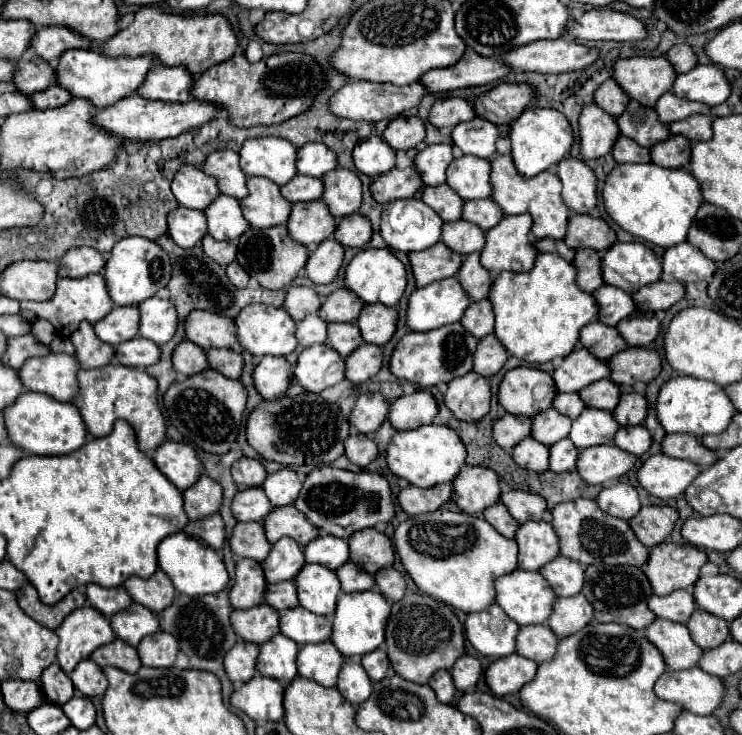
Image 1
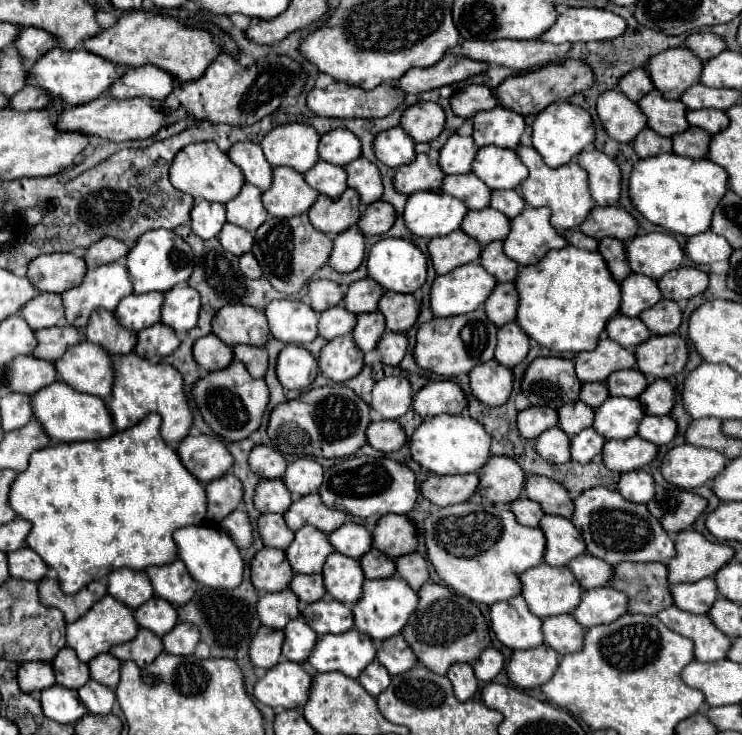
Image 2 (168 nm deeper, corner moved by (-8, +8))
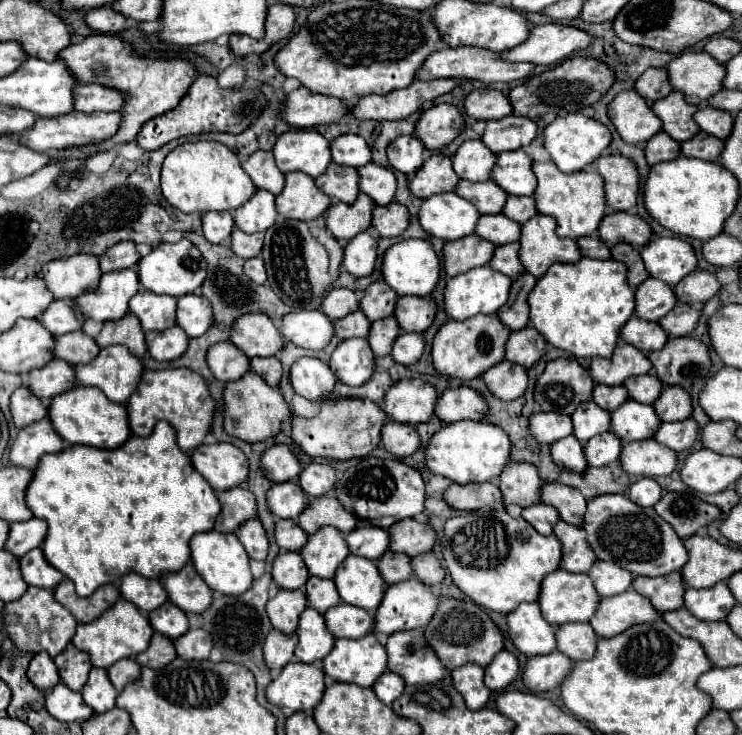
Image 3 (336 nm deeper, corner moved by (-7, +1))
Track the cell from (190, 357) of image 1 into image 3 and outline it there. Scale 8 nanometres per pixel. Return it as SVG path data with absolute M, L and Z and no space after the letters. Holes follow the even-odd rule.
M222 341L210 347L206 361L214 377L224 383L242 377L250 369L250 359L240 349L236 349L230 341Z

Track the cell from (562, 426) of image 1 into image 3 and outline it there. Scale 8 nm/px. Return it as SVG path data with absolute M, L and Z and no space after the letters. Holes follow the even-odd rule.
M594 401L582 403L574 415L572 415L572 425L574 425L574 435L580 443L586 443L594 435L600 435L608 431L610 427L610 413L598 407Z

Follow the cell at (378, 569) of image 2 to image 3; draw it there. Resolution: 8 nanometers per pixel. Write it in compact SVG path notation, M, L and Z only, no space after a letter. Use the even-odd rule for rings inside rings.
M386 551L386 553L376 561L376 567L378 567L382 579L384 579L388 585L400 583L400 581L404 581L404 579L408 579L408 577L412 575L410 557L408 557L408 555L402 555L402 553Z

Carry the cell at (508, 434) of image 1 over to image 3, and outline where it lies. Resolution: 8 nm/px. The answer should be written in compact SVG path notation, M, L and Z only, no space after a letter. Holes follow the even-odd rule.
M536 413L530 417L528 431L534 435L534 439L538 439L538 443L550 445L552 441L572 433L572 421L568 415L560 413Z

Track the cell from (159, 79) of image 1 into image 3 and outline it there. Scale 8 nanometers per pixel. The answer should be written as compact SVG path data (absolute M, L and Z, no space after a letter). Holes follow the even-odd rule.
M76 85L74 87L74 109L76 111L120 111L126 103L126 93L112 89L112 87L104 87L104 85Z

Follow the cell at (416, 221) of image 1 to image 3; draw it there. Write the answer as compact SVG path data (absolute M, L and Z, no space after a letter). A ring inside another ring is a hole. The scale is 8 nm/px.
M456 193L432 195L424 199L418 211L418 221L422 229L428 235L438 237L442 241L450 241L450 239L454 241L470 235L476 227L478 217L480 217L478 209L470 201L458 197ZM446 235L452 237L446 239Z

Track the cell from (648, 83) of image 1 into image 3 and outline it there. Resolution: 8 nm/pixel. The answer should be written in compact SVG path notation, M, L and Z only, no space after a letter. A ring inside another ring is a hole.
M684 51L666 65L674 91L686 95L686 103L700 105L722 89L724 65L716 63L708 53Z

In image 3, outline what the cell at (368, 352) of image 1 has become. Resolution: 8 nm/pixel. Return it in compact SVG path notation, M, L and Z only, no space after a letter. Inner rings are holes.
M400 333L392 347L392 359L400 365L412 365L420 359L424 351L424 339L420 333Z

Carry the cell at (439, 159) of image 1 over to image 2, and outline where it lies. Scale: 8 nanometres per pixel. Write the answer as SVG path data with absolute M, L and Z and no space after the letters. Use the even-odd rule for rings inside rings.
M453 134L447 144L441 148L439 164L445 174L467 174L473 170L473 160L479 146L471 136Z

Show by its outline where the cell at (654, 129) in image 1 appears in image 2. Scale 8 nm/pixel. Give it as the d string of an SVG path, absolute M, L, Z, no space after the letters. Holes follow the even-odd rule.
M659 90L643 96L643 100L639 100L639 106L649 120L649 128L661 136L673 136L689 128L685 120L687 106L681 100L665 100Z

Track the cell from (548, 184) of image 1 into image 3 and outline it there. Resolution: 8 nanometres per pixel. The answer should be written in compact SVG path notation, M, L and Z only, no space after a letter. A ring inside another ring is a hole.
M546 161L546 163L532 163L532 171L538 179L538 187L532 197L540 213L552 215L556 219L558 237L578 239L596 233L602 217L606 215L606 199L604 199L604 181L594 169L562 173L552 161Z

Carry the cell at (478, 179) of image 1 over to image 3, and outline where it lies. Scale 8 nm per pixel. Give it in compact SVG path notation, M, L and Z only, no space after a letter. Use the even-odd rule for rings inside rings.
M522 149L498 153L490 179L510 195L532 195L536 189L536 177L530 165L532 161Z

